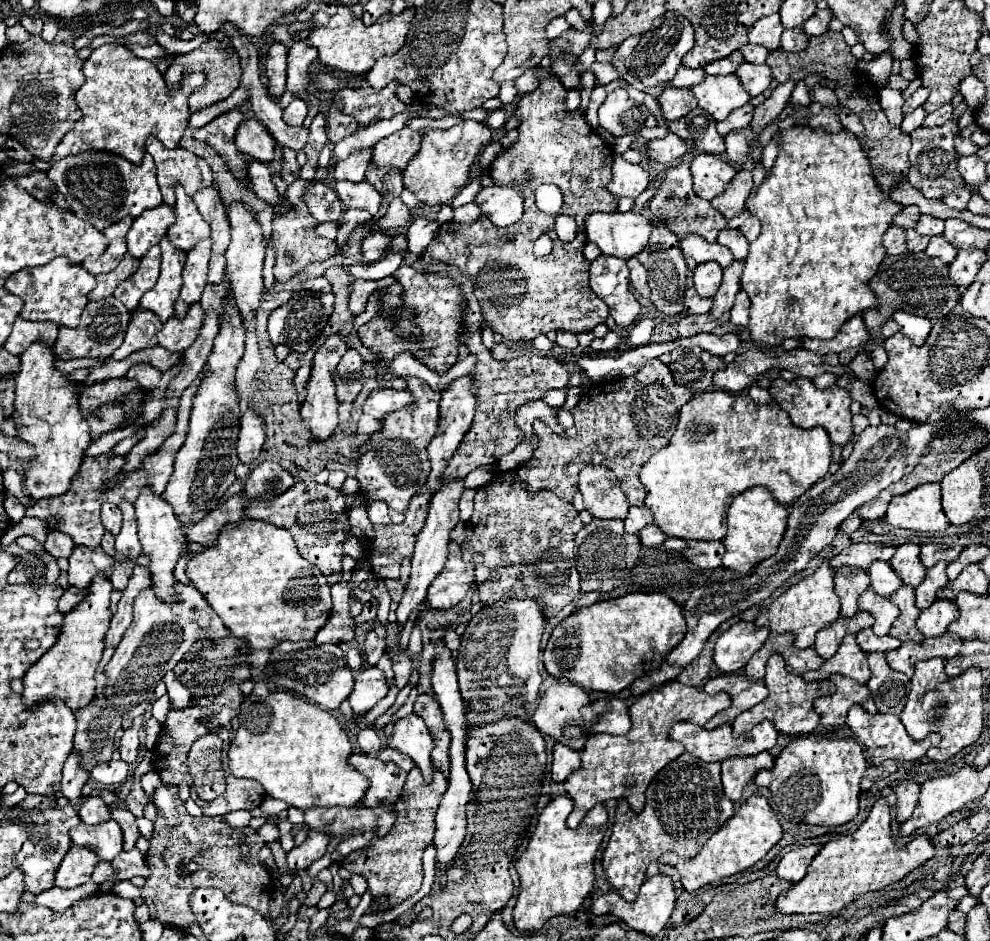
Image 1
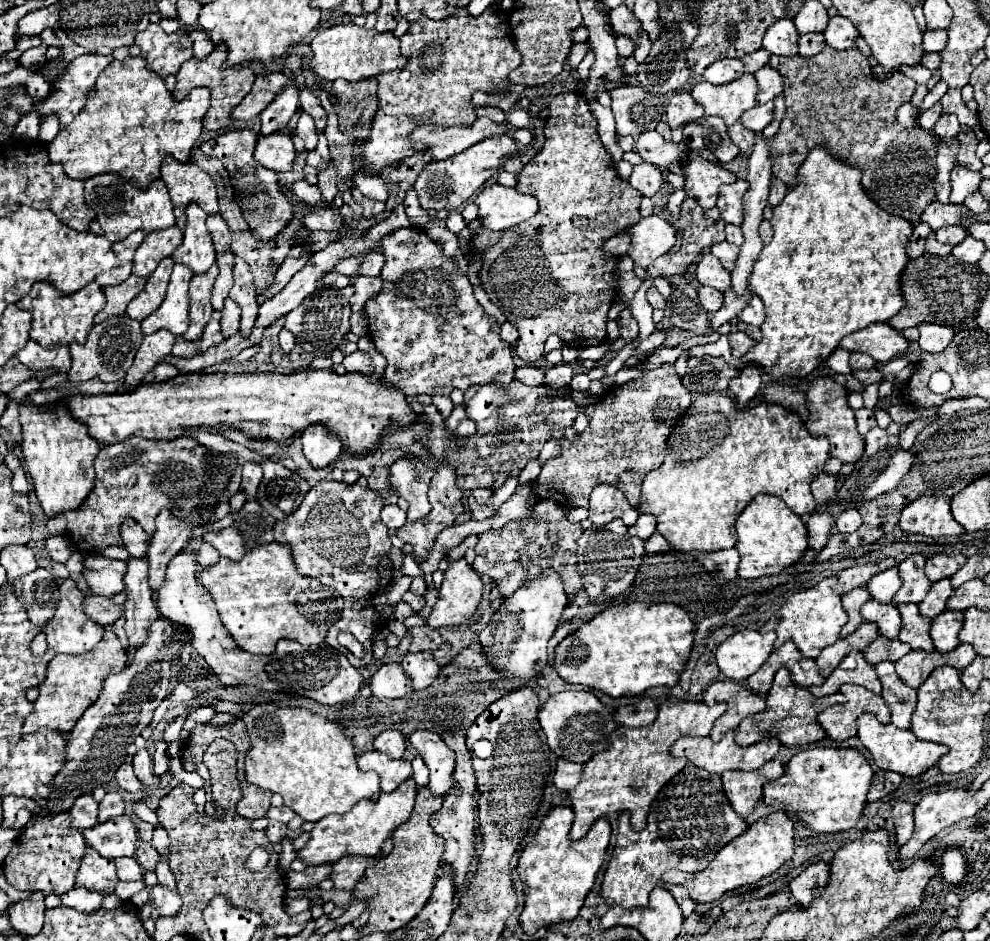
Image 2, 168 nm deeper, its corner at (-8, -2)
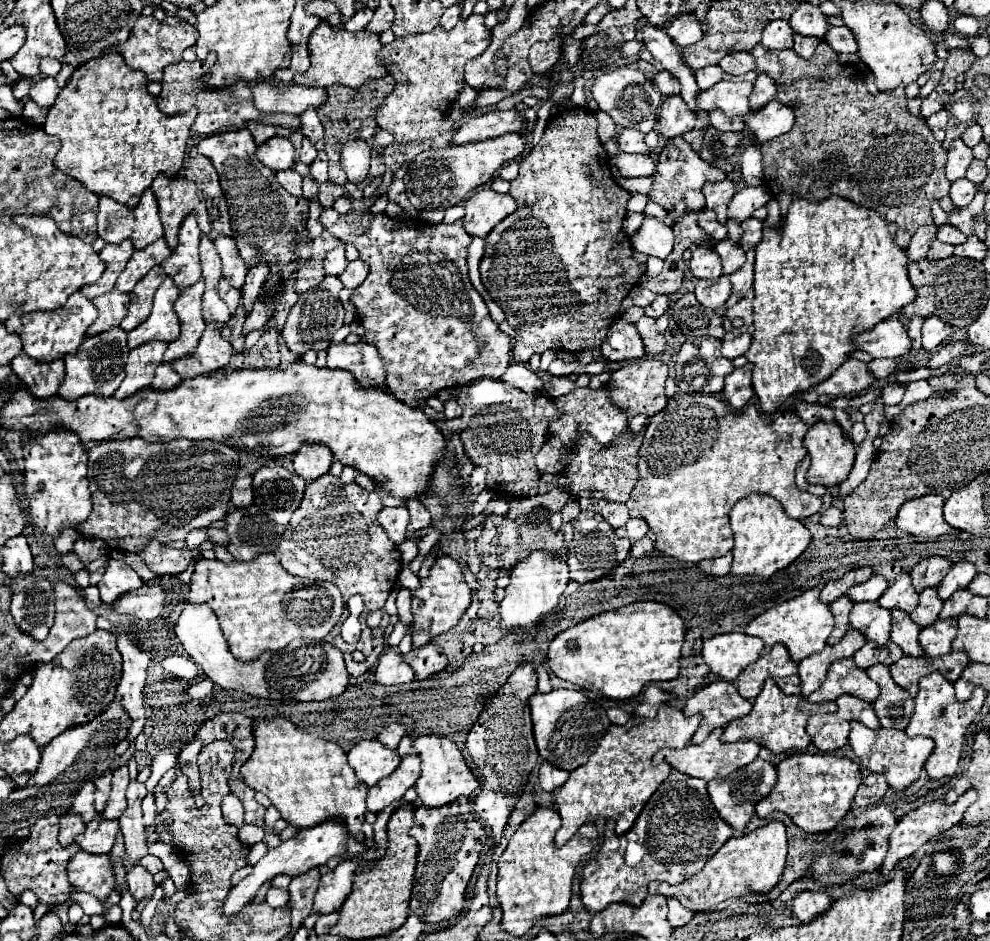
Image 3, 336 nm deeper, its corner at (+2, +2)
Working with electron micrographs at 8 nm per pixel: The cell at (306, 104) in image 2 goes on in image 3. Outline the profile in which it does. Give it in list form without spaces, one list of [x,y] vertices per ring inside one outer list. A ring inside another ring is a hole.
[[[305,109],[305,113],[301,113],[299,119],[301,119],[301,133],[321,151],[323,149],[323,125],[317,117],[317,109]]]

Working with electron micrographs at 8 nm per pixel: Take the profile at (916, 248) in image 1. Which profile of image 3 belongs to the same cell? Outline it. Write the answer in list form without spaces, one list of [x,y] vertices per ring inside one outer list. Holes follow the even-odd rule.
[[[933,241],[933,245],[929,245],[927,259],[945,259],[949,255],[953,255],[953,245],[947,245],[941,241]]]

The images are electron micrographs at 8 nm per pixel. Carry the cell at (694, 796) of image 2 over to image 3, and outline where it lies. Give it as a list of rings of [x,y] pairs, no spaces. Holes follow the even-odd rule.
[[[673,769],[659,789],[649,797],[641,815],[625,835],[617,835],[615,821],[607,819],[603,847],[583,869],[581,901],[591,913],[603,911],[611,903],[631,903],[635,897],[639,897],[641,905],[647,895],[649,881],[679,883],[691,877],[693,873],[701,871],[707,859],[731,837],[733,827],[729,827],[729,823],[719,817],[713,803],[709,801],[707,783]],[[629,841],[639,845],[647,843],[645,855],[637,865],[627,865],[623,859]]]

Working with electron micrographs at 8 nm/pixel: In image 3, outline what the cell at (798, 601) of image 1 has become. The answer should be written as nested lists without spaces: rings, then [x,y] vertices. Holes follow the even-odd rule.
[[[821,585],[807,589],[805,593],[767,609],[765,613],[755,617],[747,625],[745,633],[761,637],[765,641],[765,651],[769,651],[775,643],[783,643],[789,649],[789,655],[791,655],[793,661],[797,661],[797,663],[803,661],[805,657],[809,657],[809,655],[813,655],[813,653],[817,653],[825,647],[827,637],[829,637],[829,633],[833,631],[833,625],[835,625],[833,613],[831,613],[829,605],[825,605],[819,599],[819,593],[821,593]]]

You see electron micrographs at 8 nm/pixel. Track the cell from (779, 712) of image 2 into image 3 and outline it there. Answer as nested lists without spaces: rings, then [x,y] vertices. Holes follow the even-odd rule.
[[[767,679],[761,693],[757,695],[757,699],[753,703],[751,713],[737,719],[737,721],[731,721],[725,727],[725,733],[723,733],[721,739],[725,743],[757,741],[759,745],[767,747],[773,753],[785,753],[785,751],[791,751],[791,749],[801,751],[811,743],[811,737],[805,731],[809,715],[813,715],[813,713],[833,713],[833,711],[837,711],[837,705],[833,701],[811,703],[803,695],[785,695],[773,679]]]

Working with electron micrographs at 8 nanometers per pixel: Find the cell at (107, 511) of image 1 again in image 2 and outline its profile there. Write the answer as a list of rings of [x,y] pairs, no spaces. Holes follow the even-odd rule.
[[[127,521],[121,529],[121,537],[125,541],[125,549],[129,551],[131,557],[137,559],[145,559],[147,557],[147,549],[151,543],[151,535],[147,535],[135,521]]]

